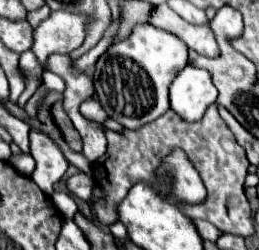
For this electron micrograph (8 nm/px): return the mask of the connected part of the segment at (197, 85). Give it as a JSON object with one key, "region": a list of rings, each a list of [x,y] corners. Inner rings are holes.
{"region":[[[186,66],[170,86],[172,110],[186,122],[200,120],[216,98],[218,90],[210,78],[210,72],[204,68]]]}

